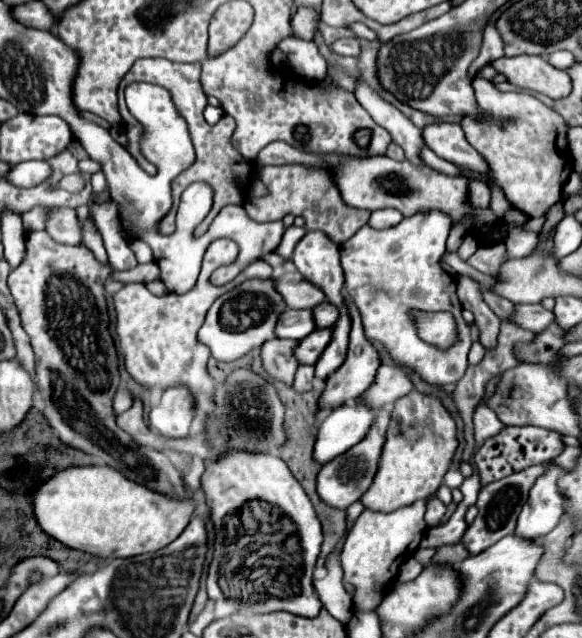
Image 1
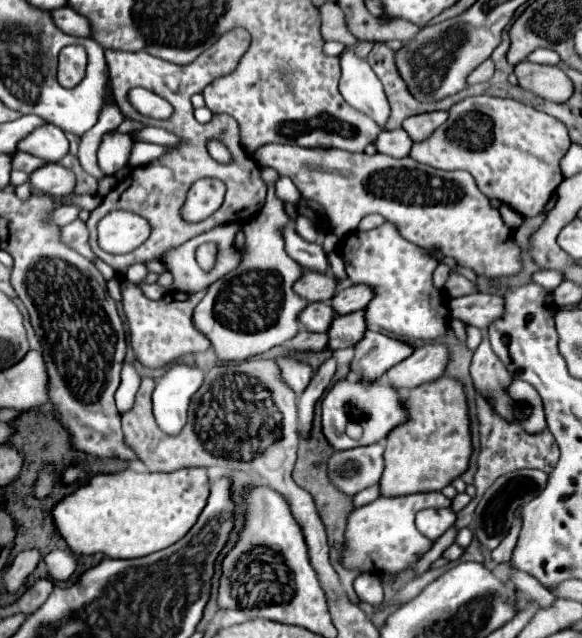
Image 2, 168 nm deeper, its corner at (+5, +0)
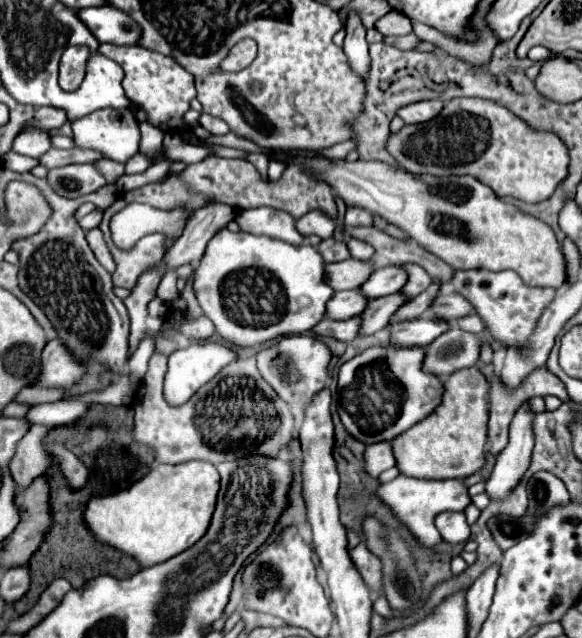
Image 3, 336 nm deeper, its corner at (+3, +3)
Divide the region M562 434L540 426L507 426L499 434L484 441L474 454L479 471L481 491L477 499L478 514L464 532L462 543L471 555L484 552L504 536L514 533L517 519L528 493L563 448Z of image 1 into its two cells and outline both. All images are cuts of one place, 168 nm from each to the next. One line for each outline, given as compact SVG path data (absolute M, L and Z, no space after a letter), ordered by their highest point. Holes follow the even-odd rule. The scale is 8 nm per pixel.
M507 426L499 434L485 440L472 458L479 468L481 487L505 479L506 476L521 472L531 466L552 463L552 460L556 459L564 448L561 436L562 434L559 432L540 426Z
M548 463L531 466L521 472L515 472L506 476L505 479L497 480L482 487L477 499L478 514L473 523L468 525L464 532L462 543L471 555L484 552L504 536L514 533L517 519L523 504L528 499L528 493L532 490L535 482L548 469Z

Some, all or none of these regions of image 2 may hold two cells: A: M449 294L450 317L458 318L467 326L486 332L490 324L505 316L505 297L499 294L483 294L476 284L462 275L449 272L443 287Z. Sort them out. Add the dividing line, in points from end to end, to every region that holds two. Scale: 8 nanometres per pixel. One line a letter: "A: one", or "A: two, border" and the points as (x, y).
A: two, border (478, 292), (464, 295), (450, 298)

